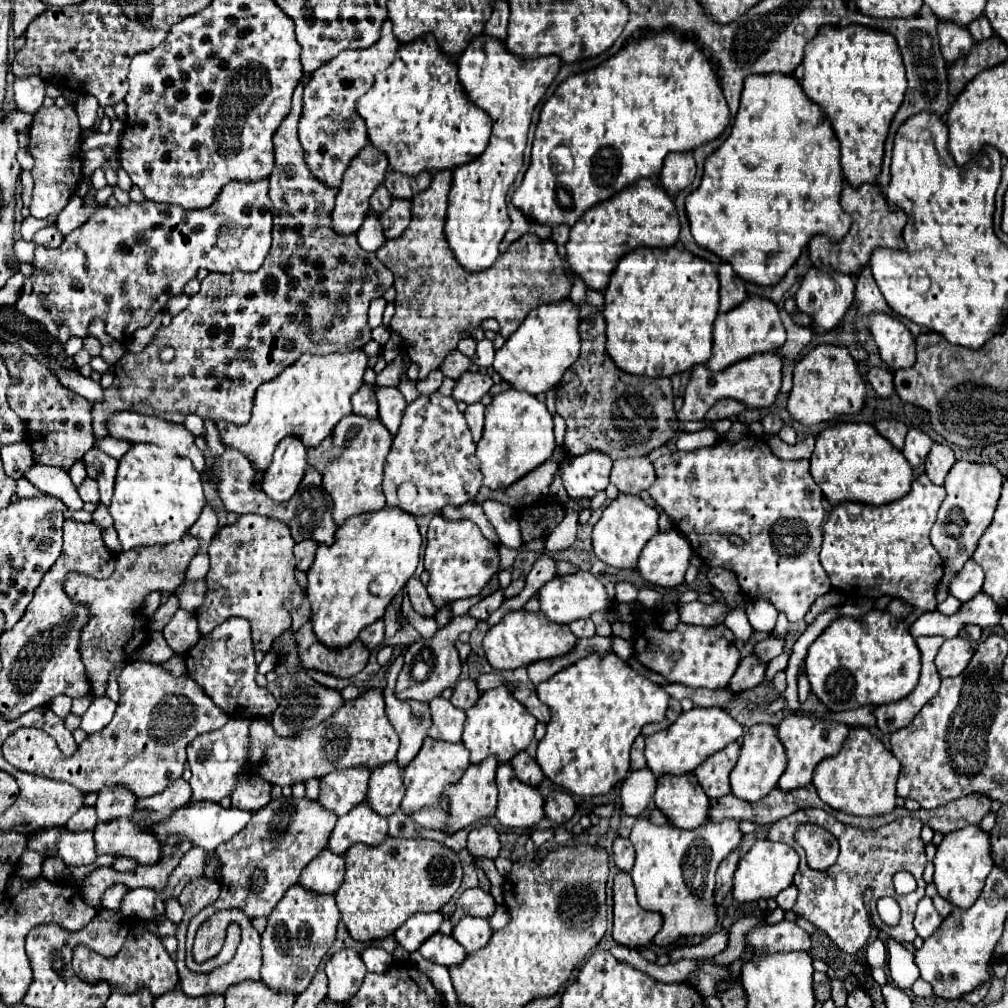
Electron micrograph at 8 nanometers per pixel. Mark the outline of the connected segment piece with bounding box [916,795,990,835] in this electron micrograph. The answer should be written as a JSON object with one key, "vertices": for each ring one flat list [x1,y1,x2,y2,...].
{"vertices":[[968,795,956,801,950,801,948,805,942,805,940,809,932,809,932,811,924,811,920,809,916,813,916,817,928,825,934,831,940,831,942,835,952,833,956,829,960,829,962,821,976,825,982,821,982,817,990,811,990,799,982,797,982,795]]}

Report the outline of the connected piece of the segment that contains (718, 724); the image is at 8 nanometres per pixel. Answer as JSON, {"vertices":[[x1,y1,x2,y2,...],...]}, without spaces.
{"vertices":[[694,707,694,709,686,711,686,713,682,713,668,729,646,737,646,747,644,747,646,767,656,777,692,773,710,755,714,755,716,751,724,749,728,743,738,741,742,737,742,733,744,733,742,725,736,723,720,707,708,707,708,709]]}

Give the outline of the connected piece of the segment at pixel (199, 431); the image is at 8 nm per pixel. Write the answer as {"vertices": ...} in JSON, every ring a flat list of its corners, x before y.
{"vertices":[[188,415,184,421,184,427,188,431,194,433,194,437,206,437,206,429,204,429,204,421,198,415]]}

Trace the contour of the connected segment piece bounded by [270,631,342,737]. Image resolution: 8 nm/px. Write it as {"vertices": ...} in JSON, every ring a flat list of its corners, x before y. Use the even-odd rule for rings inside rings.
{"vertices":[[288,631,280,639,276,639,274,645,272,645,272,649,276,649,276,651,280,651,284,655,284,665,280,665,276,669,276,673,280,675,278,677,278,683,282,685,282,701,280,701,280,707,276,709,276,713,274,713,274,717,270,721,272,721,272,727,276,729,278,735,292,737,300,729,316,727,322,721,326,721,342,705,342,697,340,697,338,691,328,689,328,687,322,687,316,681,312,681,310,675,308,675,308,671,304,671,300,667,294,631]]}

